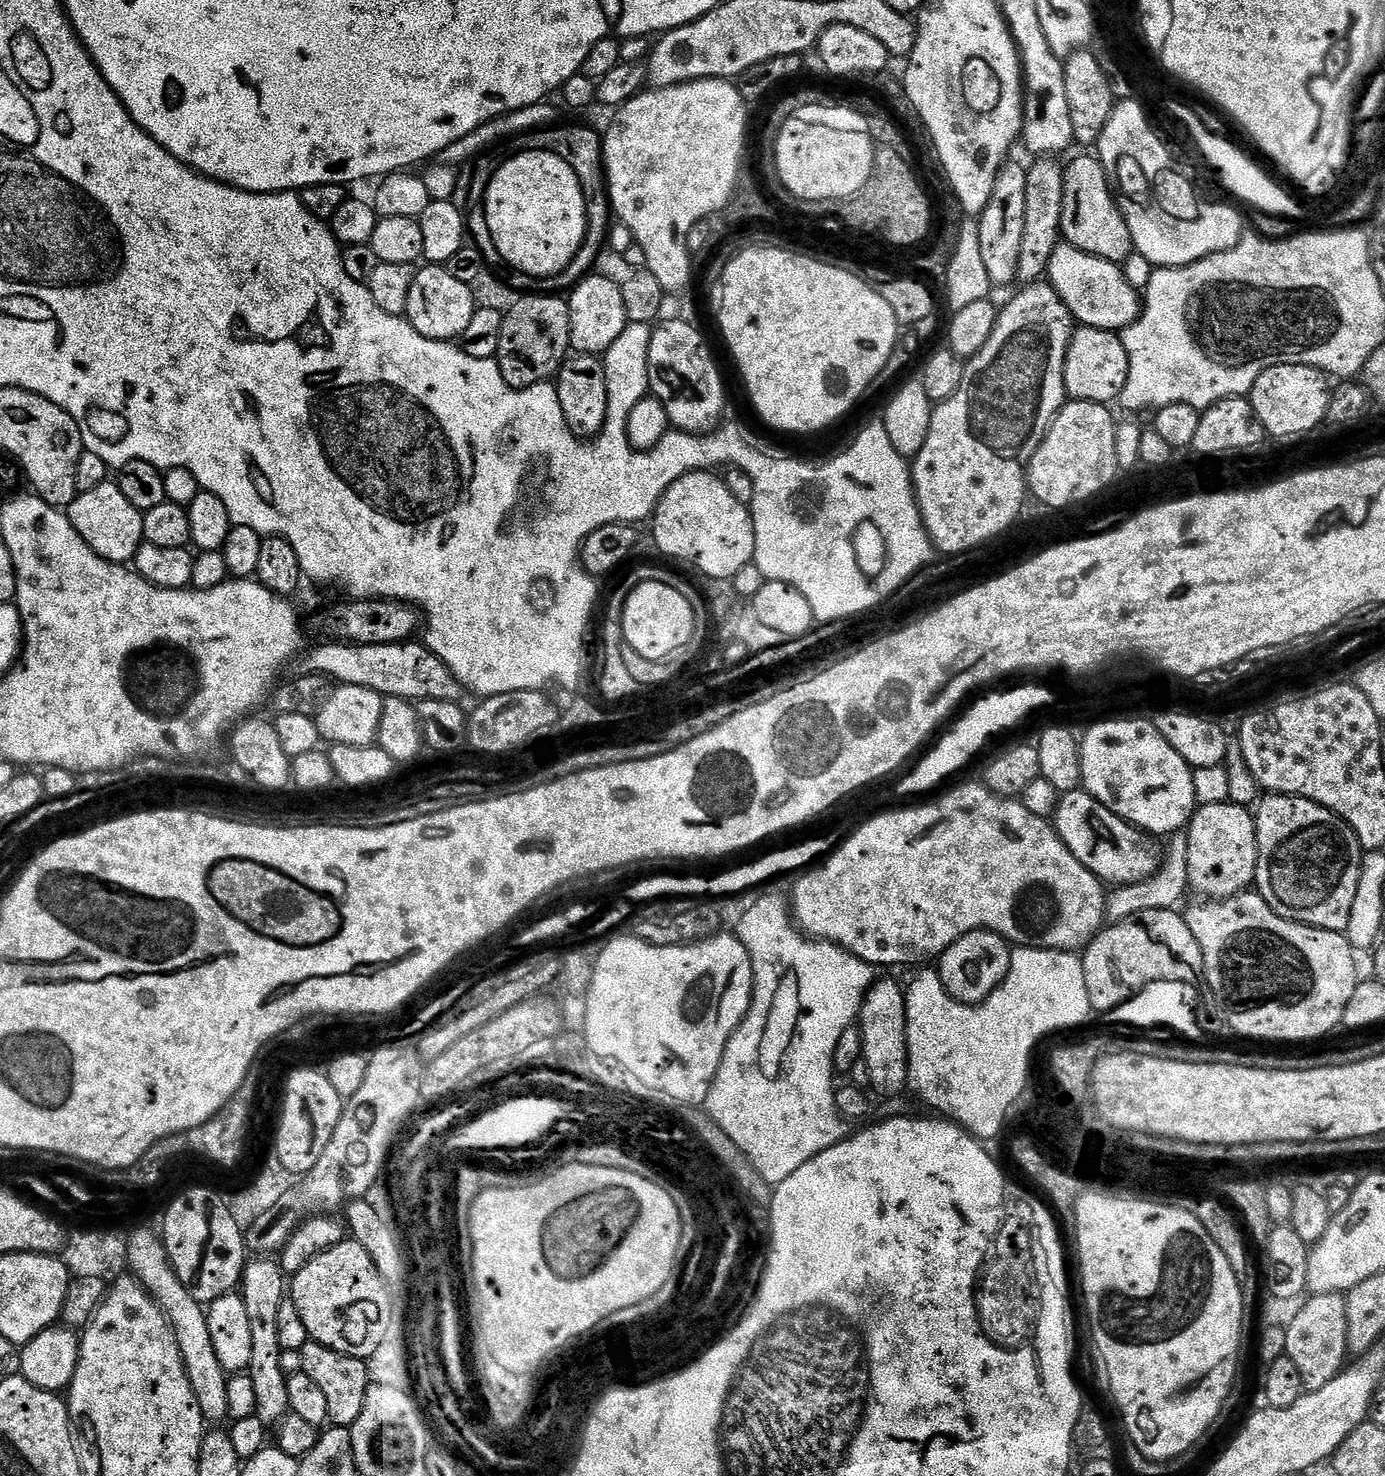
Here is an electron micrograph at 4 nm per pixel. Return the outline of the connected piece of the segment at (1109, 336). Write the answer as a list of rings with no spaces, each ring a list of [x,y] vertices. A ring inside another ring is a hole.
[[[1077,327],[1072,333],[1063,362],[1064,390],[1071,399],[1106,405],[1119,401],[1128,381],[1128,355],[1124,341],[1117,333]]]

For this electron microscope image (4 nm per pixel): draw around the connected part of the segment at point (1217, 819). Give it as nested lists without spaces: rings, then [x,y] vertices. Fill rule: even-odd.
[[[1233,802],[1205,804],[1197,807],[1186,828],[1188,839],[1188,882],[1189,889],[1208,900],[1228,899],[1237,892],[1247,889],[1256,879],[1256,821],[1253,813]]]

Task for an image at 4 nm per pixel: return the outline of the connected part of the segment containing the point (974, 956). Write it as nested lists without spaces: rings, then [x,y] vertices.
[[[977,930],[956,941],[938,957],[938,971],[944,988],[961,1004],[978,1004],[986,999],[1002,983],[1008,973],[1012,948],[1003,936],[993,932]]]

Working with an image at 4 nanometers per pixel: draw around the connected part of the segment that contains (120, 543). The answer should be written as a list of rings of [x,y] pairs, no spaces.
[[[105,482],[94,489],[80,492],[73,504],[66,509],[68,520],[81,536],[103,560],[111,560],[113,564],[127,565],[135,561],[136,552],[144,539],[144,513],[137,510],[122,494],[119,483]]]

